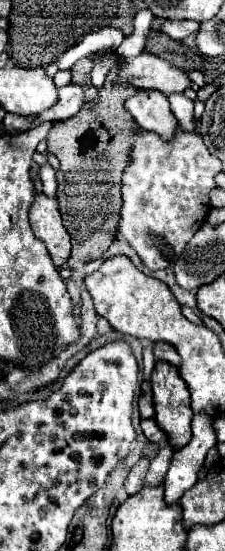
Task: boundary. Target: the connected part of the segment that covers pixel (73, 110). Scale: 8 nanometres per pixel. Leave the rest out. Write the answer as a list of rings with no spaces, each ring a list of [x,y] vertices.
[[[68,84],[64,88],[60,88],[58,102],[50,110],[44,110],[42,114],[38,114],[38,122],[46,122],[46,120],[62,122],[62,120],[76,116],[82,110],[86,90],[88,90],[88,86],[84,86],[84,84]]]

